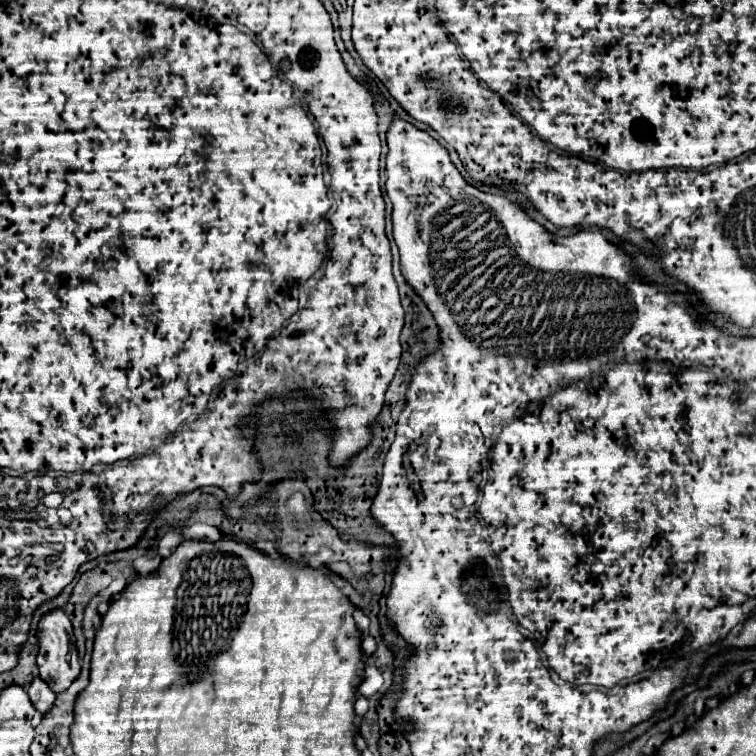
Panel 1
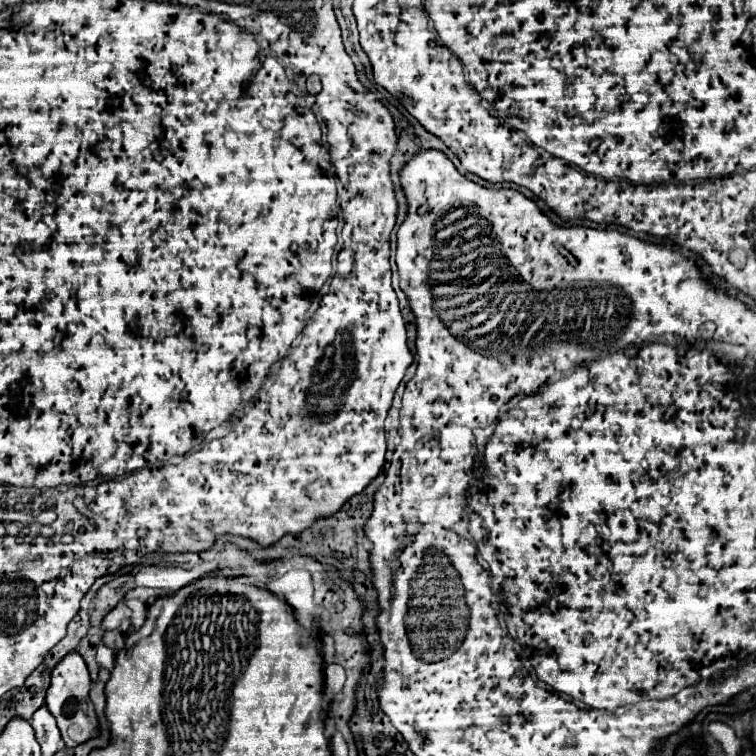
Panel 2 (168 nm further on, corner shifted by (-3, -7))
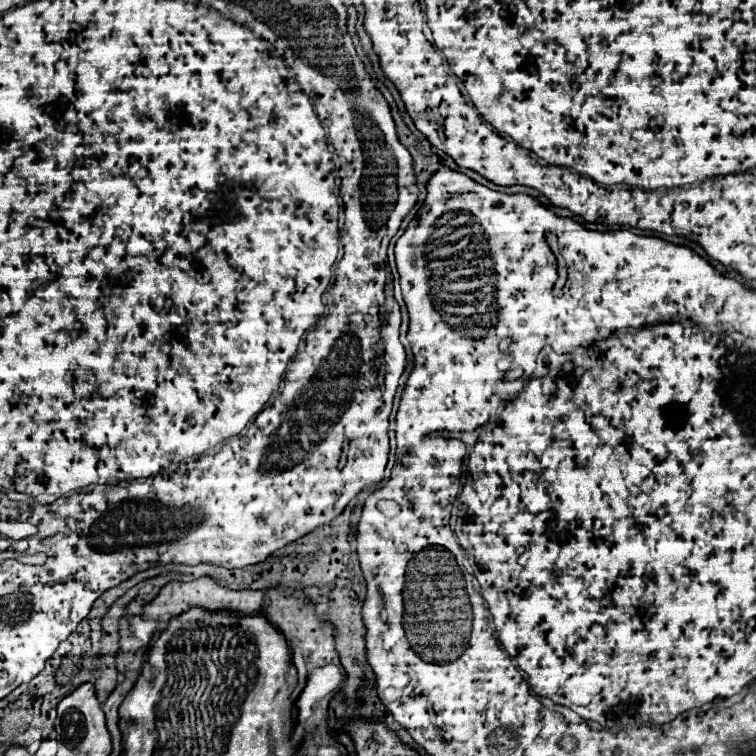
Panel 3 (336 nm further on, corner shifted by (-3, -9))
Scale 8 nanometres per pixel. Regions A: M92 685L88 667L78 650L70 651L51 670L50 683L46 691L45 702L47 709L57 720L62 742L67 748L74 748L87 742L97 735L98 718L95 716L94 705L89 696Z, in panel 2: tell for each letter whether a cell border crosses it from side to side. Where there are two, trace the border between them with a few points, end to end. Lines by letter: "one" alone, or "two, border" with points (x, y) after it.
A: one

